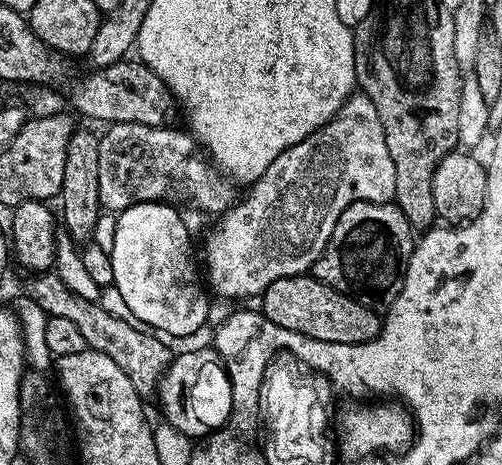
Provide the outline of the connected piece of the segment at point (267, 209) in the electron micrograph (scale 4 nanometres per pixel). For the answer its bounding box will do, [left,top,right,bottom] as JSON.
[205,94,397,297]

